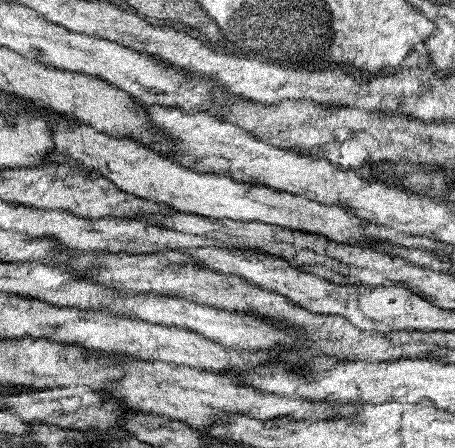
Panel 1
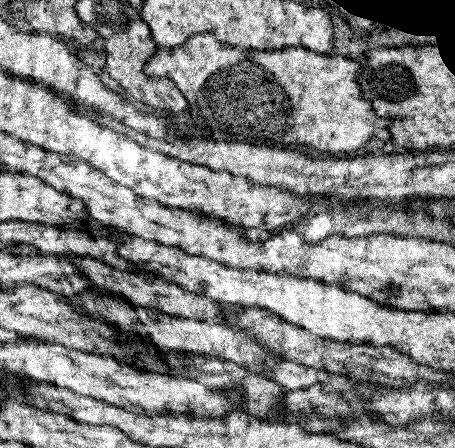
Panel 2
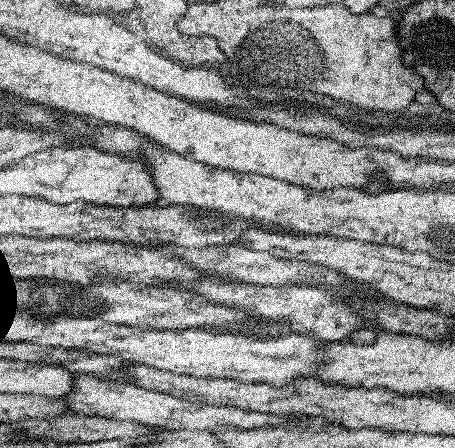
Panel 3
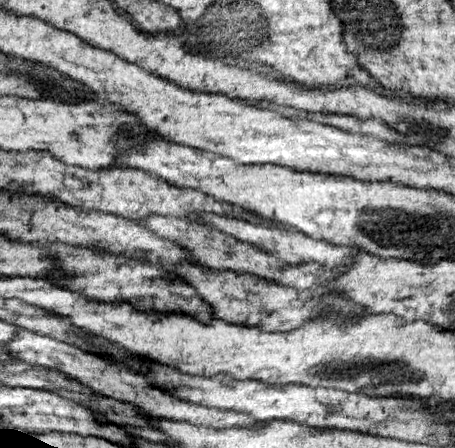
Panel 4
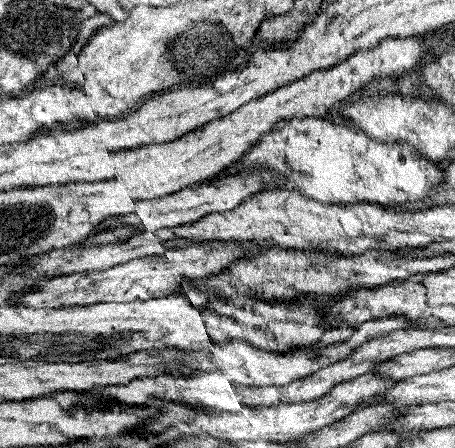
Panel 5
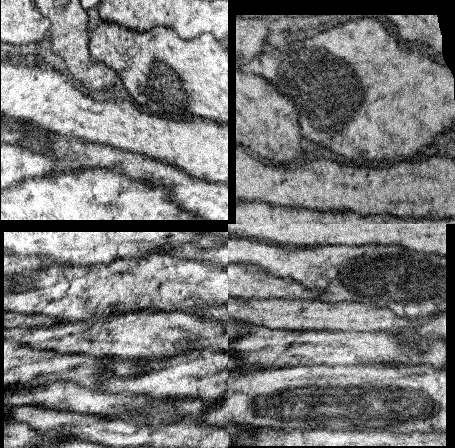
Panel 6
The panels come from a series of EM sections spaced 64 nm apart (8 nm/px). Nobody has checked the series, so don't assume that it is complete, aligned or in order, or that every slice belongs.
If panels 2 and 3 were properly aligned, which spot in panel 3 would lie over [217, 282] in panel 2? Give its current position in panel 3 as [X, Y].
[274, 241]

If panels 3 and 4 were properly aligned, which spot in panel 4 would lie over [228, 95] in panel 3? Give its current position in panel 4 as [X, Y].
[183, 66]

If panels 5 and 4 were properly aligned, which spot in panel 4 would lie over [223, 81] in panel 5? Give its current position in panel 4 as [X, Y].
[203, 60]

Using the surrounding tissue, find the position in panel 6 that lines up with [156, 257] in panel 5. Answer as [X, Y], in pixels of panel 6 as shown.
[236, 324]

